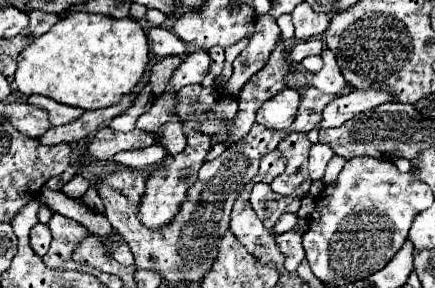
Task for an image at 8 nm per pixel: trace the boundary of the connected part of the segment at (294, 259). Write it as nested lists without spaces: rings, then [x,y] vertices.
[[[291,229],[277,237],[277,245],[281,247],[281,253],[287,257],[285,269],[289,269],[289,271],[295,271],[297,265],[305,259],[301,239],[303,239],[303,231],[299,231],[299,229]]]

